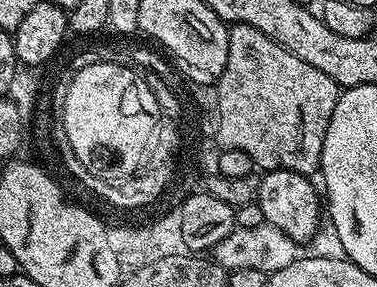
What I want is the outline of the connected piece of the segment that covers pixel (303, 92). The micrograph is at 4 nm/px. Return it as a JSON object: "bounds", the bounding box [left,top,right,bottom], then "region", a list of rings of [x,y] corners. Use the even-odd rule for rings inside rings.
{"bounds":[216,23,340,177],"region":[[[235,23],[229,28],[230,36],[228,37],[228,61],[224,65],[221,75],[217,76],[216,92],[217,92],[217,116],[216,129],[217,146],[222,149],[240,149],[240,153],[248,153],[248,157],[252,157],[255,168],[267,171],[295,171],[307,177],[313,176],[322,166],[322,150],[324,149],[324,133],[328,133],[328,121],[332,121],[332,109],[336,109],[336,101],[340,94],[340,88],[336,81],[332,81],[332,77],[328,77],[328,73],[320,73],[320,69],[316,69],[312,65],[308,65],[308,61],[300,61],[300,57],[296,57],[296,53],[292,53],[288,49],[284,49],[284,45],[280,45],[276,41],[272,41],[272,37],[264,37],[264,33],[260,33],[260,29],[252,29],[252,25],[244,25],[243,23]]]}

